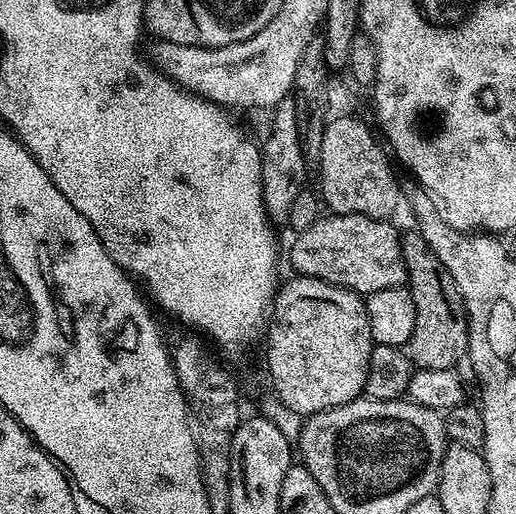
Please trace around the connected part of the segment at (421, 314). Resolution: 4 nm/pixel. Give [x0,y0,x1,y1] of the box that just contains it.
[401,232,469,370]

